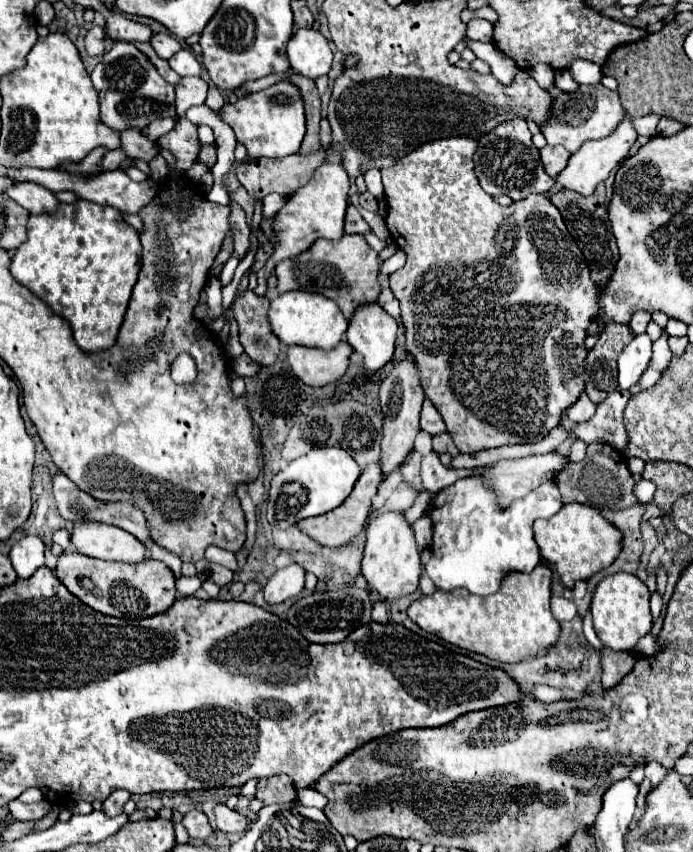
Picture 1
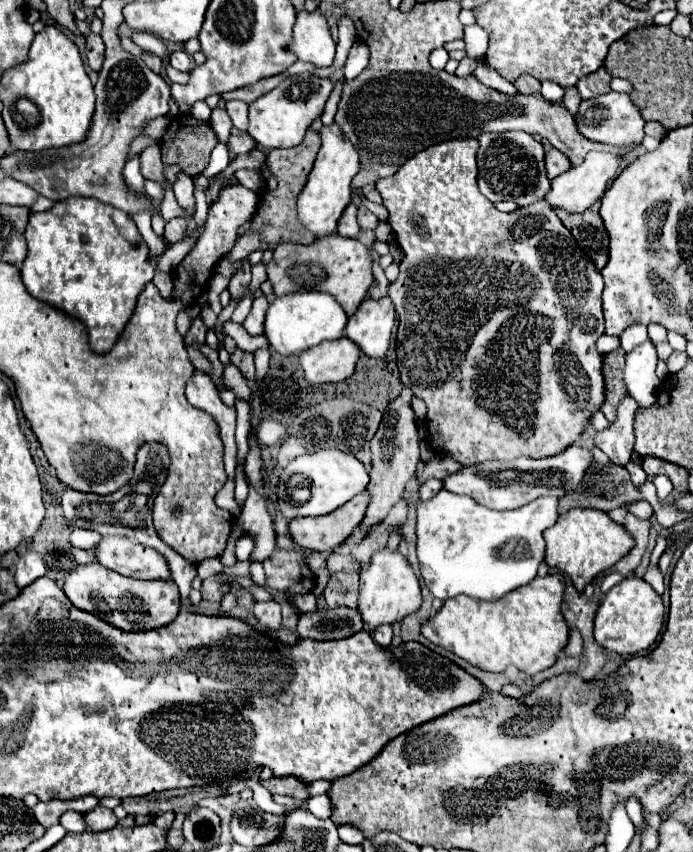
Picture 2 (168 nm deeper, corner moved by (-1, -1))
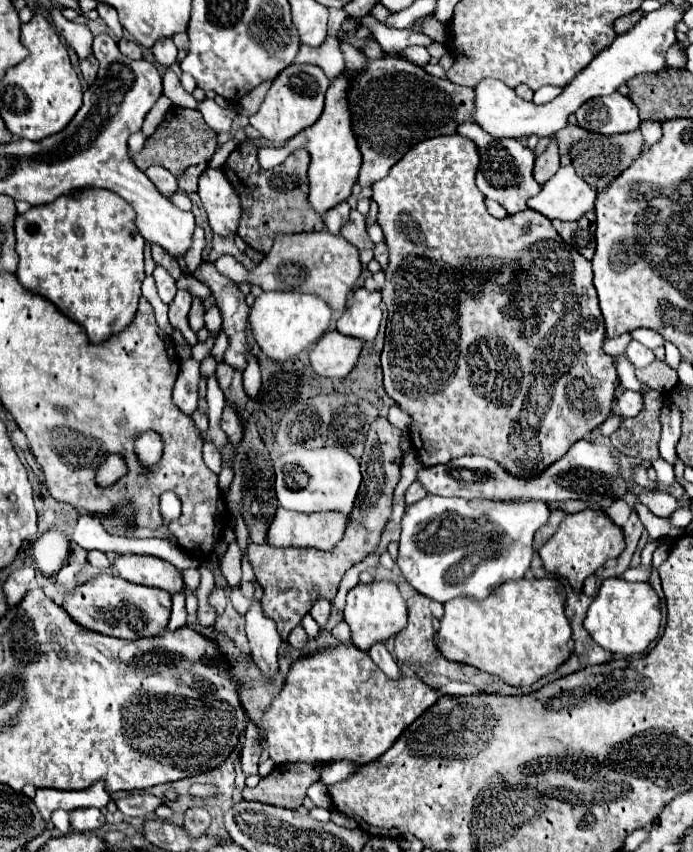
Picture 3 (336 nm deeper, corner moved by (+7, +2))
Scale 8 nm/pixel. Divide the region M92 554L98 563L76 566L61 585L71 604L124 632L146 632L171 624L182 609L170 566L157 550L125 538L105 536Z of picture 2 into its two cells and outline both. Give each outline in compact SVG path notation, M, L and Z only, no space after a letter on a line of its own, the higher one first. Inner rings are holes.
M105 536L92 554L98 564L128 578L137 580L171 580L170 566L157 550L125 538Z
M98 563L72 568L66 572L61 587L75 608L89 612L124 632L146 632L163 628L171 624L183 608L179 587L173 579L137 580L112 572Z

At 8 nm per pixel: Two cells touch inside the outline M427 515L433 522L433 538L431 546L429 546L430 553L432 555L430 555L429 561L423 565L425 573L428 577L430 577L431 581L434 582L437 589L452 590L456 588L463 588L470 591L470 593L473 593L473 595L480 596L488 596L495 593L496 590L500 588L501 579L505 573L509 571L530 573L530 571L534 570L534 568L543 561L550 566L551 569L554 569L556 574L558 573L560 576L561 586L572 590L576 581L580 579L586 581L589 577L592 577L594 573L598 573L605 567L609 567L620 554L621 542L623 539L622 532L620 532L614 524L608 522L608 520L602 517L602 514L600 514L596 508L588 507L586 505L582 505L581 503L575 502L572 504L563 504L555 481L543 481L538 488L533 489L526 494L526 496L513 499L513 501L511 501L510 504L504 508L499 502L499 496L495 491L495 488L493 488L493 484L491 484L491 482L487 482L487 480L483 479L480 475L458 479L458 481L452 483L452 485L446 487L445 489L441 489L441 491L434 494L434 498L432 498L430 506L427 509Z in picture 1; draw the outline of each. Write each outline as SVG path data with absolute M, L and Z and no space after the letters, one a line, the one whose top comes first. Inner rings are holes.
M480 475L458 479L452 485L434 494L427 509L433 522L433 538L429 546L430 559L423 565L425 573L437 589L452 590L463 588L473 595L488 596L500 588L501 579L509 571L530 573L542 558L534 539L533 523L539 518L550 518L562 509L563 503L555 481L543 481L538 488L530 491L506 506L501 506L499 496L491 482Z
M581 503L563 504L550 518L539 518L533 523L534 539L544 563L560 576L561 586L573 589L576 581L586 581L594 573L609 567L621 551L622 532L608 522L596 508Z

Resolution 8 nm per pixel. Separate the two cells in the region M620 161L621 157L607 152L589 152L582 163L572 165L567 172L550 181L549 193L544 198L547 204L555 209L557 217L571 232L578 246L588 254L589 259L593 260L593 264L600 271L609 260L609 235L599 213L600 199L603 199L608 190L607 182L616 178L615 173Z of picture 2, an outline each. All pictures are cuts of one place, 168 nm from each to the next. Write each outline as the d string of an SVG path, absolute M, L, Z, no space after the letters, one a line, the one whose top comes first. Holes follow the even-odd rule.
M592 151L587 153L587 157L579 165L572 165L572 168L553 178L550 181L549 193L545 196L545 201L551 208L571 212L571 214L582 214L587 211L594 202L603 199L603 195L608 190L607 182L615 179L617 167L621 157L614 156L607 152Z
M597 201L582 214L571 214L560 209L556 210L556 214L571 232L578 246L588 254L589 259L593 260L593 264L601 271L609 260L609 235L599 213L600 207L600 201Z

